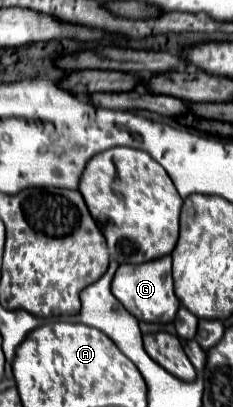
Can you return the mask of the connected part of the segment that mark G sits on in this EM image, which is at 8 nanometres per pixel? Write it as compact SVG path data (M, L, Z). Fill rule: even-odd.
M171 256L149 260L143 264L121 264L113 278L113 296L139 320L145 322L171 322L179 310L179 300L173 292Z

